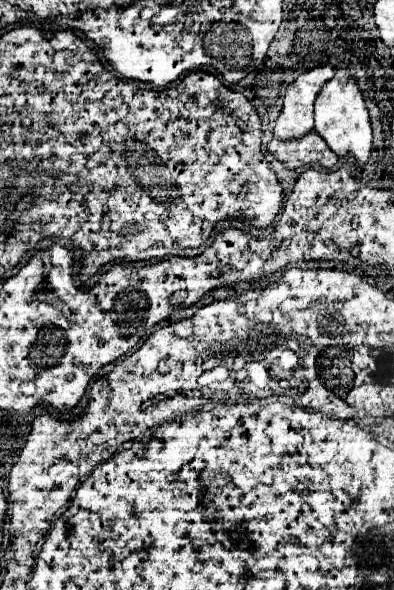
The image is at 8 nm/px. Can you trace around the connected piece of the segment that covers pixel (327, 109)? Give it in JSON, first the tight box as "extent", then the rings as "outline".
{"extent":[314,68,372,166],"outline":[[[346,68],[336,70],[336,76],[322,88],[314,106],[316,106],[314,132],[324,138],[324,142],[332,148],[332,152],[338,158],[350,154],[354,156],[356,166],[364,166],[372,150],[372,128],[362,92],[358,90],[358,84],[350,78],[350,72]]]}

